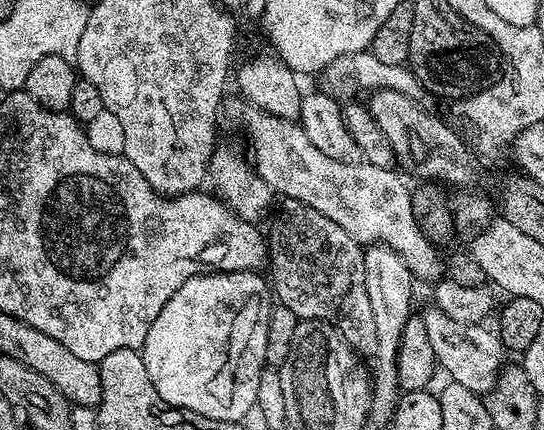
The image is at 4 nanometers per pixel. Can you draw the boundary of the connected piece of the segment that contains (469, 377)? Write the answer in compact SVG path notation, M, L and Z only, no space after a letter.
M435 308L423 311L422 317L439 369L445 370L451 381L462 384L462 388L468 388L474 394L483 396L492 390L506 362L506 351L499 333L495 329L487 330L484 324L458 324L458 320L450 320L450 316Z

